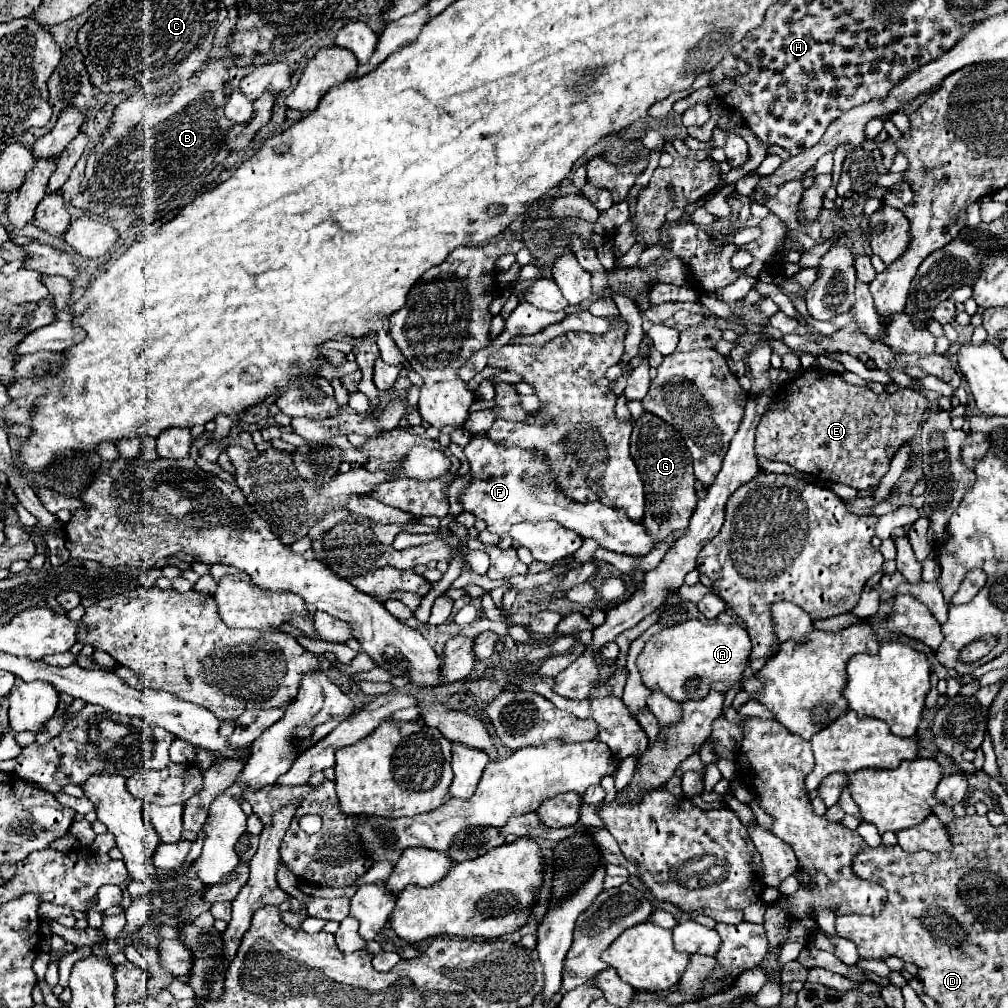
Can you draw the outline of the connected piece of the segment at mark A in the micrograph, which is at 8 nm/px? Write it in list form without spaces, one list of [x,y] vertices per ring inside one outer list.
[[[689,619],[671,627],[665,627],[657,631],[643,647],[641,655],[637,657],[637,667],[643,679],[643,685],[647,689],[659,689],[667,697],[675,699],[677,703],[683,703],[687,699],[703,699],[711,689],[727,691],[735,683],[741,683],[741,671],[745,669],[751,653],[751,641],[747,631],[741,625],[703,625],[699,619]]]

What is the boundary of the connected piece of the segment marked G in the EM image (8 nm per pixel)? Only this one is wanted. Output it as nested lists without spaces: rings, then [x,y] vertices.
[[[643,411],[643,415],[633,423],[631,455],[645,483],[647,507],[645,507],[643,525],[659,543],[671,531],[677,531],[675,537],[681,537],[683,531],[687,529],[689,517],[697,507],[697,495],[693,487],[695,483],[693,465],[691,465],[691,455],[683,443],[683,437],[667,421],[659,419],[657,415],[651,415],[649,411]]]

